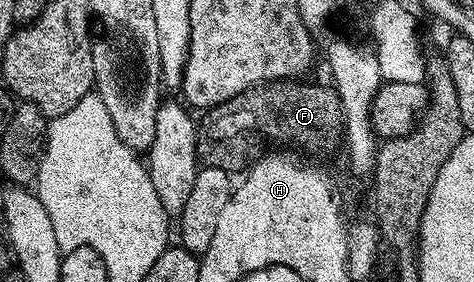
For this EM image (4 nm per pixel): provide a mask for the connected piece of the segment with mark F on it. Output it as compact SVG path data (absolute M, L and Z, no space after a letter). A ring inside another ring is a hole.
M276 79L276 80L266 80L263 83L259 83L253 87L249 87L247 90L244 90L243 93L237 94L235 97L231 99L231 101L225 101L221 103L219 106L213 106L211 108L208 108L207 110L204 110L202 112L202 119L198 120L197 123L197 137L196 137L196 151L197 151L197 158L200 162L206 163L208 166L215 166L215 167L224 167L224 168L230 168L231 161L233 159L232 153L225 149L220 149L219 143L223 143L225 141L231 141L241 135L245 135L251 131L262 131L262 133L271 138L275 139L277 141L287 141L289 143L299 143L305 147L325 147L332 143L335 135L334 131L337 130L337 132L340 130L340 127L342 126L342 114L340 112L341 110L341 99L338 96L338 93L336 92L335 88L331 86L330 84L326 85L319 85L317 83L301 83L305 81L298 81L295 79Z

